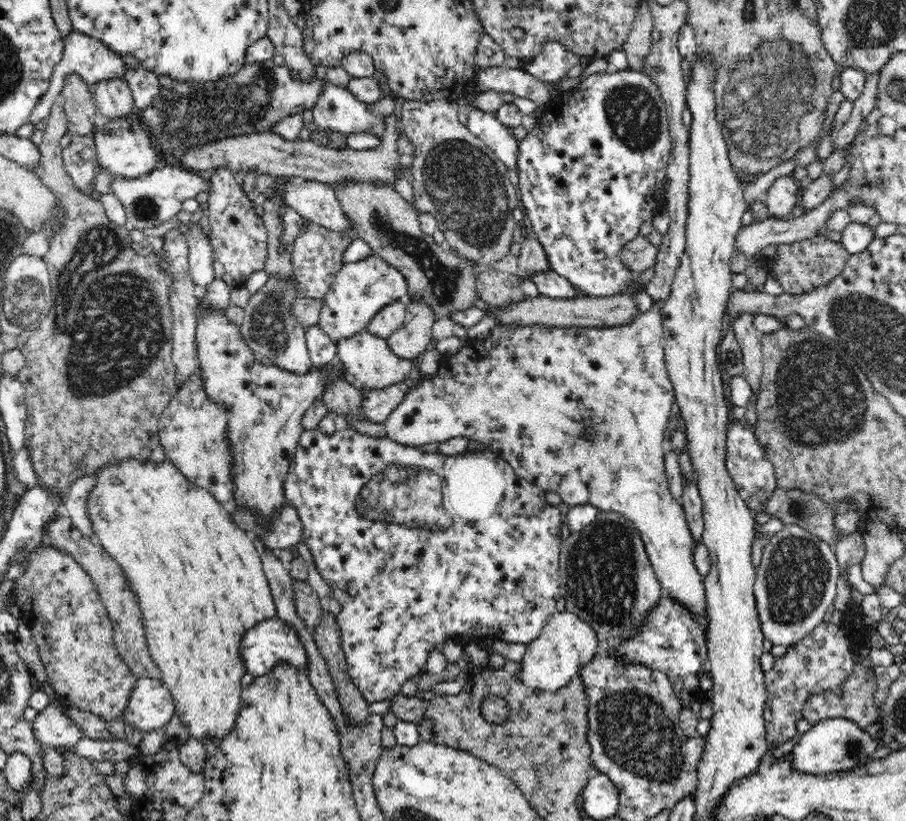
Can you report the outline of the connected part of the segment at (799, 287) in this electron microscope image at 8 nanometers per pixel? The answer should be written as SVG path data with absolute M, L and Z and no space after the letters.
M814 236L793 244L778 245L771 270L779 280L784 293L804 294L829 283L845 267L851 254L841 242L832 242L826 236Z

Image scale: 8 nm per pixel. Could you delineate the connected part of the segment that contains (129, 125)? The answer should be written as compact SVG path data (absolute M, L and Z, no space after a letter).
M136 116L112 119L92 138L95 141L99 168L105 169L114 176L120 175L123 178L132 179L148 175L156 169L156 163L161 160L159 152L151 144L149 132L138 122Z

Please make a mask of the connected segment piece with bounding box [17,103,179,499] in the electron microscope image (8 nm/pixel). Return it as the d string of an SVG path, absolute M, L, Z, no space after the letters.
M62 104L52 106L50 115L47 118L45 137L40 146L38 146L41 156L39 160L40 164L38 164L38 168L32 170L40 177L40 181L53 192L60 210L64 213L63 219L59 219L55 223L56 231L54 238L50 240L50 250L48 250L48 253L43 258L49 270L49 279L52 282L51 294L54 296L54 300L52 302L48 300L48 304L44 302L42 318L39 316L39 325L35 329L17 336L17 348L25 356L25 366L17 374L18 381L26 389L27 418L25 445L28 446L30 460L32 461L34 472L38 477L38 484L47 486L55 496L59 496L62 499L66 498L70 487L78 478L88 476L88 474L98 471L104 465L124 462L124 460L129 458L136 458L139 461L150 461L152 450L159 445L158 422L160 414L168 406L168 402L172 400L172 396L176 394L176 390L179 388L175 377L176 367L171 357L173 318L172 307L170 307L170 286L168 276L166 276L164 271L160 270L161 254L156 254L157 252L155 251L150 256L138 256L135 250L136 246L130 239L129 230L126 226L111 223L108 217L106 217L102 202L92 199L90 194L85 194L75 187L62 161L63 149L60 146L60 140L67 130L67 117Z

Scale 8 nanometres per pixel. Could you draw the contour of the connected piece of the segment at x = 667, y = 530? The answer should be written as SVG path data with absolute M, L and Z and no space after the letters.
M653 301L653 307L640 316L636 316L634 322L626 326L616 327L555 327L546 325L513 325L497 324L485 339L469 340L467 344L458 349L457 353L450 354L440 360L437 376L432 378L420 378L418 386L411 387L402 402L388 415L383 422L386 426L388 438L397 443L420 447L430 442L444 442L456 437L464 437L468 440L482 442L486 449L498 455L501 463L514 469L516 475L538 485L545 491L560 494L561 500L570 507L578 504L590 503L603 511L612 511L623 514L638 529L641 539L651 562L653 571L662 586L664 594L682 604L686 611L692 613L696 623L707 629L709 618L707 617L707 603L705 602L705 585L703 576L700 575L694 564L693 554L695 540L692 538L685 510L680 501L676 500L669 489L669 482L665 473L665 454L662 449L664 442L664 430L668 427L668 418L672 415L672 406L676 402L674 386L671 384L664 358L664 333L662 326L661 302Z

